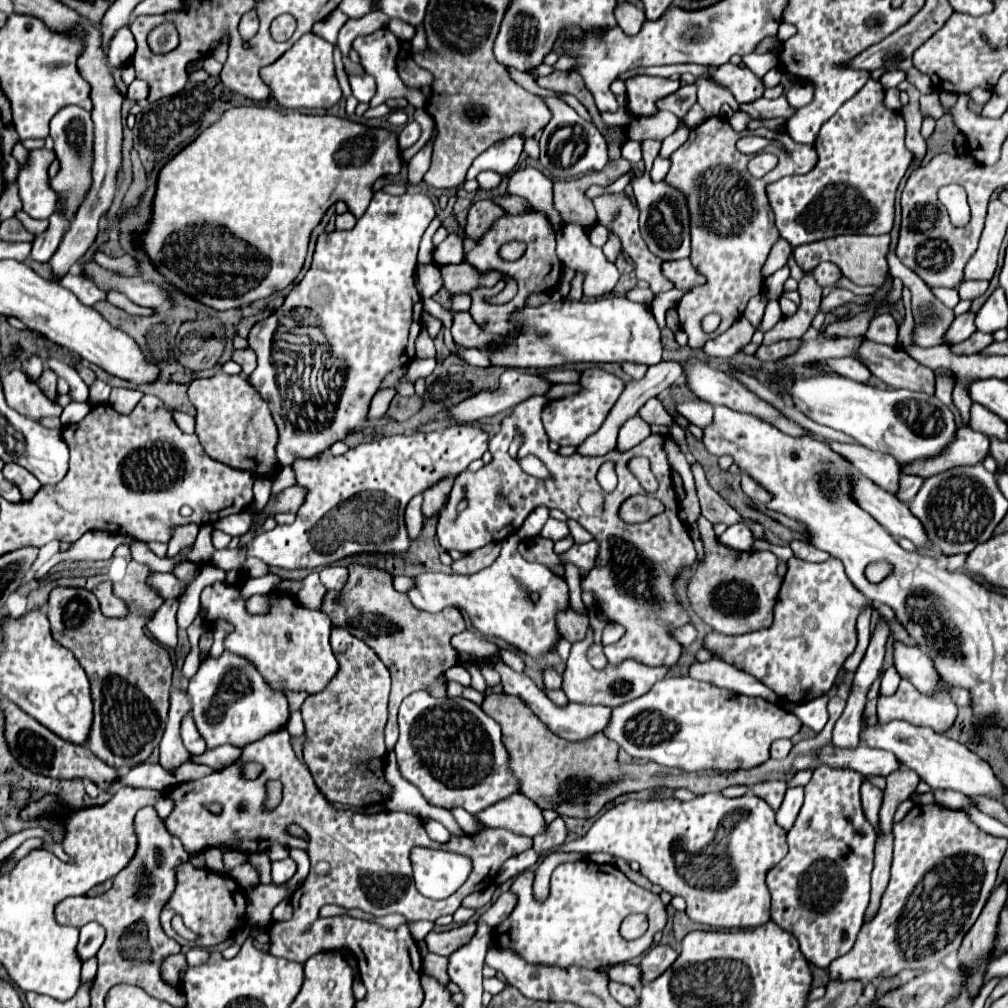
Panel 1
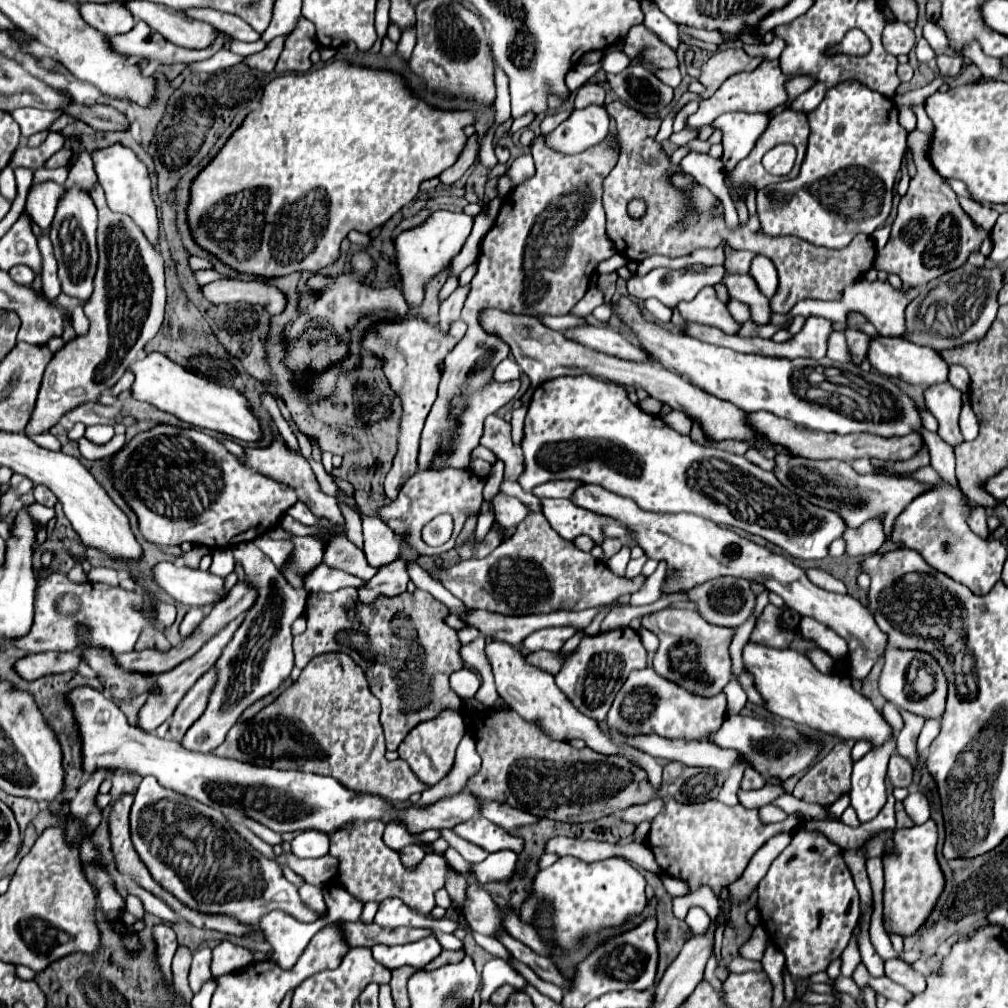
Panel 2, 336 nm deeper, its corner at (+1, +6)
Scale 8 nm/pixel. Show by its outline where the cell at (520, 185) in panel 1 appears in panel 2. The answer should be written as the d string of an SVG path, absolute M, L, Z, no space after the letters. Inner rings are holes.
M521 155L519 159L515 159L509 169L507 169L507 179L511 181L511 189L519 187L521 183L525 183L529 177L533 177L535 173L535 165L533 165L533 157L531 155Z

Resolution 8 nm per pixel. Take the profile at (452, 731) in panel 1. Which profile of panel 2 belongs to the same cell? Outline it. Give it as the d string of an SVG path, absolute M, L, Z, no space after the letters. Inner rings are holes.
M443 711L437 719L431 721L423 721L419 725L415 725L407 737L403 739L403 743L399 745L399 757L405 759L411 767L411 771L417 775L419 781L423 781L425 785L435 785L439 783L453 767L455 761L455 749L461 741L461 737L465 735L465 723L461 719L463 715L459 711Z

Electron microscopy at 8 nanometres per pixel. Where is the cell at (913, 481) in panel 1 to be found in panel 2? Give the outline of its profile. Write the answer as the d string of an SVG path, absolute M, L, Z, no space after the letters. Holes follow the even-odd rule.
M869 519L857 529L847 529L845 537L847 541L847 555L853 557L863 557L869 553L875 553L883 541L885 541L885 531L883 531L883 519Z

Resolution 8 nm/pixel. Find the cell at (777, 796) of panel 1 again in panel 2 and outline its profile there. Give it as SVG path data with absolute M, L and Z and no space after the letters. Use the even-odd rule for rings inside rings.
M745 769L745 777L741 781L741 789L743 791L753 791L753 789L765 787L765 783L767 783L767 777L757 773L755 769Z

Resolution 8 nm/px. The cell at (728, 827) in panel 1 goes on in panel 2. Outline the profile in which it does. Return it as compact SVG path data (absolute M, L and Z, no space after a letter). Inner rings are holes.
M667 799L665 811L651 819L647 845L661 871L687 883L689 893L707 885L721 897L721 891L743 875L757 849L779 831L781 827L777 823L765 825L759 819L759 809L745 809L743 805L729 807L717 799L695 805Z

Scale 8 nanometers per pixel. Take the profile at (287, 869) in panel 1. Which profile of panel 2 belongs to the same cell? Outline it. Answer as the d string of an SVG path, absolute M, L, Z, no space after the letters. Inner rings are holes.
M303 831L291 841L291 853L301 859L317 859L329 851L329 835L323 831Z

